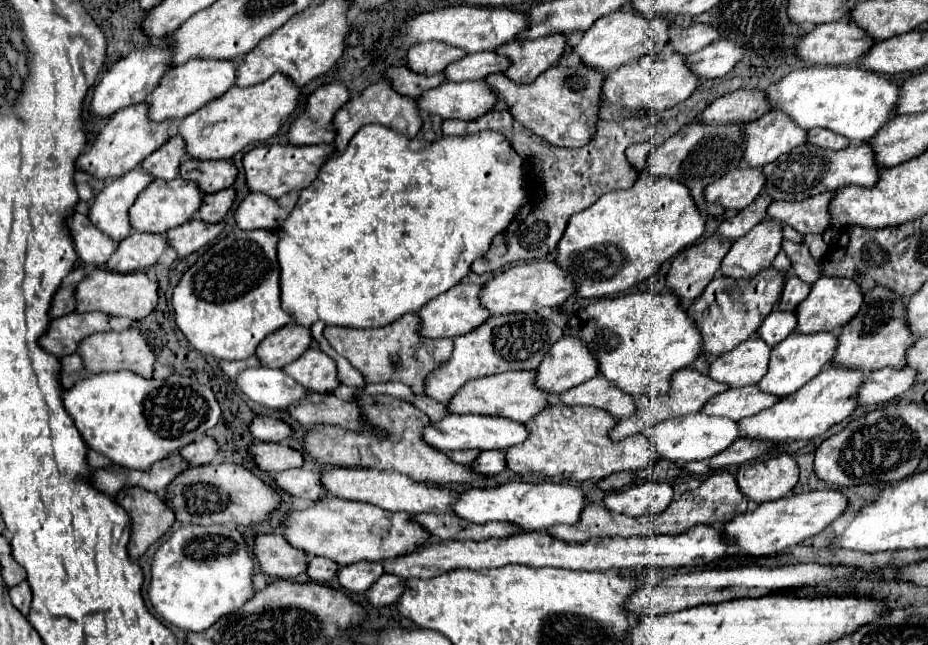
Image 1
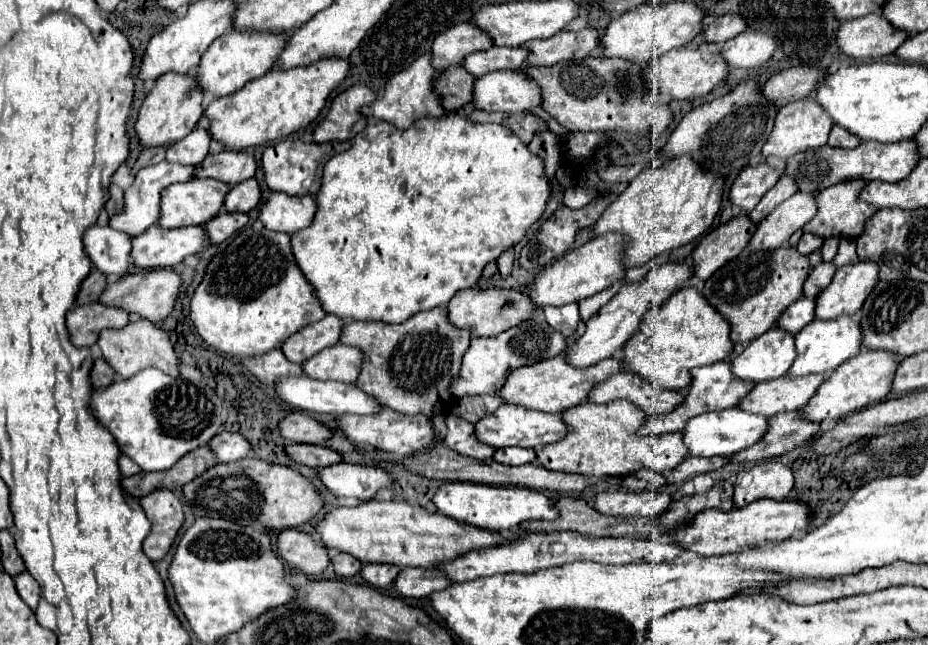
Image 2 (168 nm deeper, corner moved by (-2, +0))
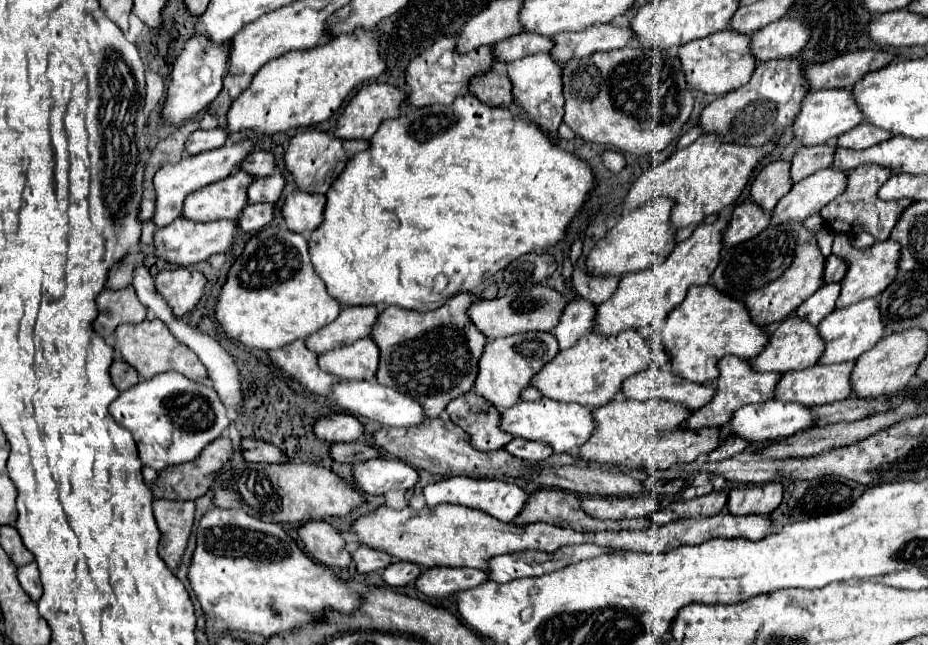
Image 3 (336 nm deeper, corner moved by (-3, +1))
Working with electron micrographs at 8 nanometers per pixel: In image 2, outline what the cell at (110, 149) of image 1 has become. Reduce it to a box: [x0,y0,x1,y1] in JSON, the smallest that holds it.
[135,74,203,148]

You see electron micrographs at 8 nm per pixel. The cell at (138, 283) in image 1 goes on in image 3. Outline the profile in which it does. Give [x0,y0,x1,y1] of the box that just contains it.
[156,267,208,317]

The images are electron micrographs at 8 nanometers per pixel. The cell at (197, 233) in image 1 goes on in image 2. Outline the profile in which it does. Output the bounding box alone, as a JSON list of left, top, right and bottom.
[203,212,247,244]

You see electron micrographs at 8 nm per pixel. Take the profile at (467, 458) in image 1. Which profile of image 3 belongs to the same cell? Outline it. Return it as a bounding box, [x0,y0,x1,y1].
[446,391,514,449]

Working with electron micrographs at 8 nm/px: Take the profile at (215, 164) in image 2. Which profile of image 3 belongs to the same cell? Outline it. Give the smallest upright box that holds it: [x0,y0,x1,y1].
[242,151,276,177]

